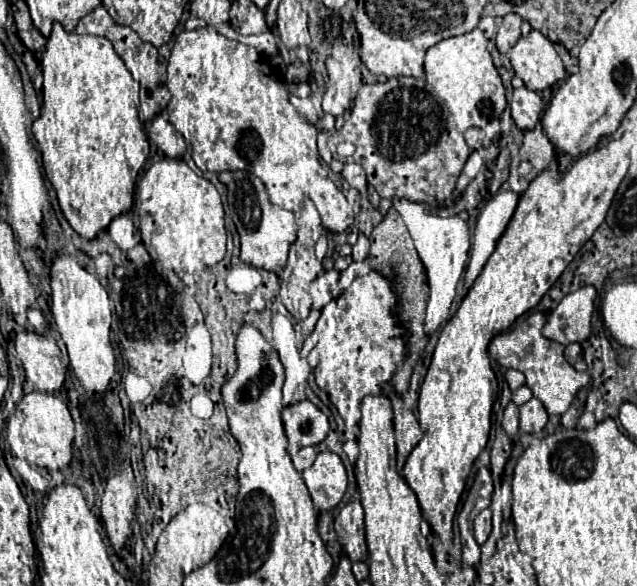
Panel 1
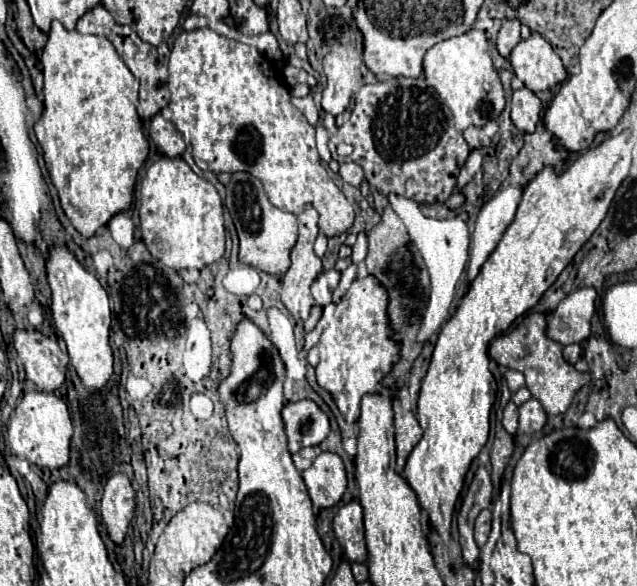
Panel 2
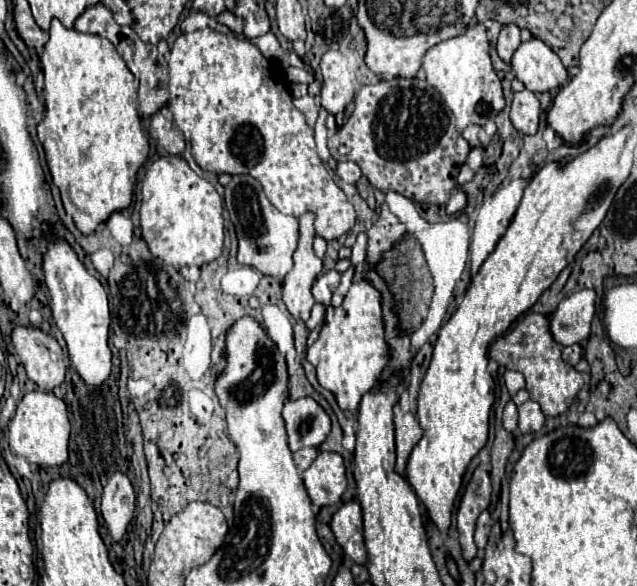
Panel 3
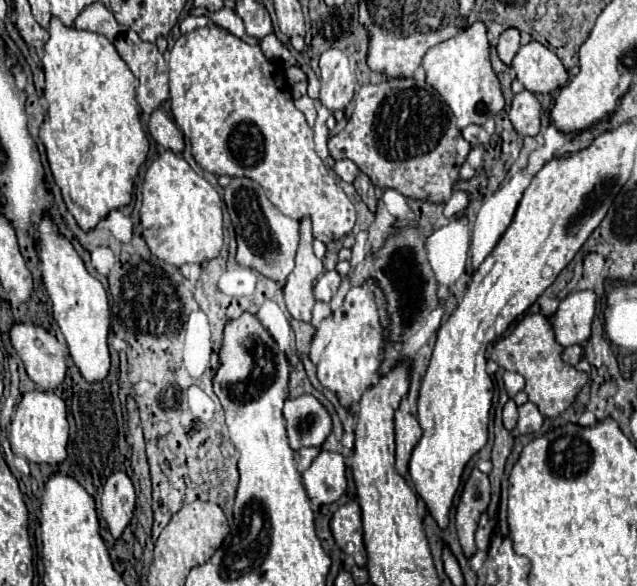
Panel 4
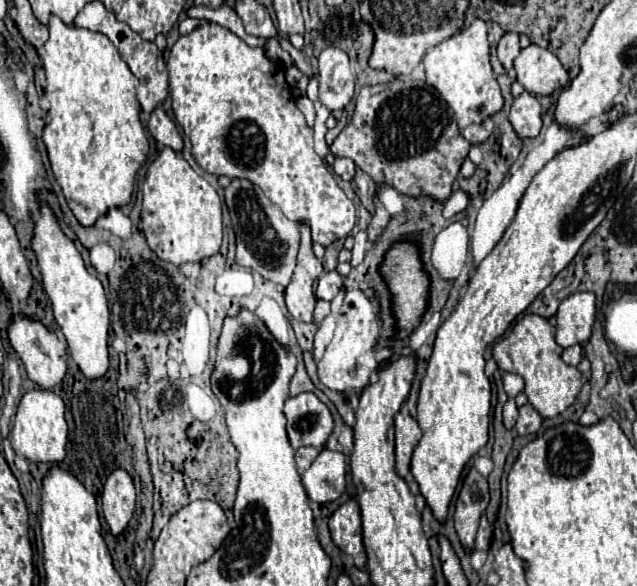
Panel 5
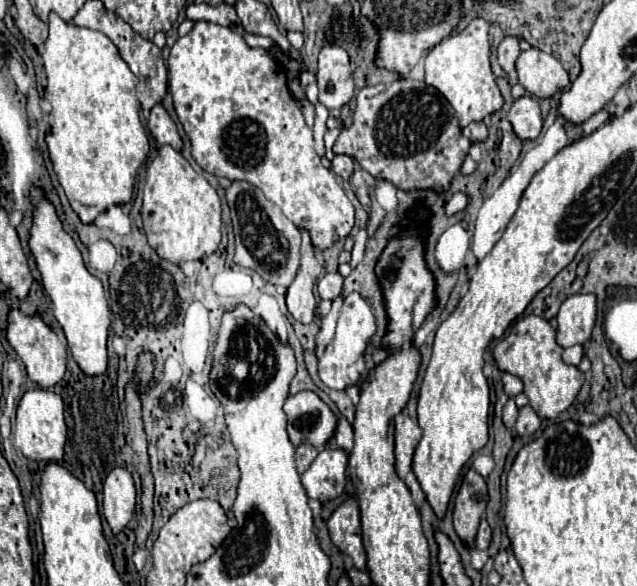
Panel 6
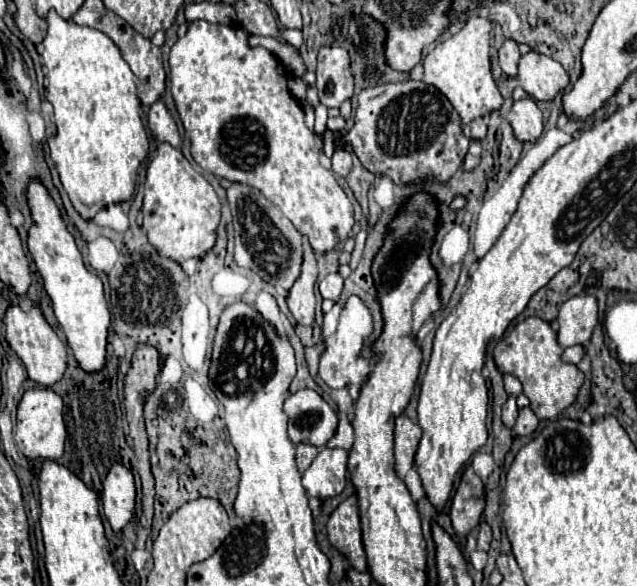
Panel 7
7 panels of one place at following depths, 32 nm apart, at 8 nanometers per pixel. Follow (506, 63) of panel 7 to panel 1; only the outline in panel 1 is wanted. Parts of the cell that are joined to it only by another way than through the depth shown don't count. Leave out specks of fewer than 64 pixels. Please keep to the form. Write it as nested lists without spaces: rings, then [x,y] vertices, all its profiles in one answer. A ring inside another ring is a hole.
[[[508,14],[502,18],[502,24],[500,24],[496,40],[494,40],[500,54],[508,54],[510,48],[520,40],[520,36],[522,36],[520,26],[522,26],[522,20],[516,14]]]

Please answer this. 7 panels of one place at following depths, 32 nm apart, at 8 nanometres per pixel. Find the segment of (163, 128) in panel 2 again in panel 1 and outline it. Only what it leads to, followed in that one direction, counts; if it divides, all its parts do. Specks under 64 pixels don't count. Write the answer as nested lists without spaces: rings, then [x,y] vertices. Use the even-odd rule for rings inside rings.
[[[158,114],[156,118],[152,118],[150,126],[150,140],[170,158],[180,158],[186,152],[186,142],[182,138],[182,134],[168,122],[168,118],[164,114]]]

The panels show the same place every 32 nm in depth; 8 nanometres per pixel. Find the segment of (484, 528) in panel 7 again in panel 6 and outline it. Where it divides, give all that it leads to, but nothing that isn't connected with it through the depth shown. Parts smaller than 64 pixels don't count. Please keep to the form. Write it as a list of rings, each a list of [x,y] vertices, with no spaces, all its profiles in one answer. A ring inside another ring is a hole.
[[[482,518],[480,528],[478,528],[478,534],[476,534],[476,548],[478,548],[478,550],[488,550],[490,538],[492,538],[492,528],[488,526],[486,518]]]

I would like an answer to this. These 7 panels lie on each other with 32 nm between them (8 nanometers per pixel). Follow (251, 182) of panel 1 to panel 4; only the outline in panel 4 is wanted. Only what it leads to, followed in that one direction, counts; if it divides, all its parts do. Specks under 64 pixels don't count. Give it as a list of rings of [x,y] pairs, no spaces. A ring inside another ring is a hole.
[[[232,178],[226,186],[224,202],[228,206],[236,240],[238,240],[238,254],[236,260],[242,266],[254,268],[266,278],[272,278],[278,284],[286,284],[288,274],[294,268],[294,256],[298,248],[298,220],[284,216],[264,194],[264,190],[248,178]]]

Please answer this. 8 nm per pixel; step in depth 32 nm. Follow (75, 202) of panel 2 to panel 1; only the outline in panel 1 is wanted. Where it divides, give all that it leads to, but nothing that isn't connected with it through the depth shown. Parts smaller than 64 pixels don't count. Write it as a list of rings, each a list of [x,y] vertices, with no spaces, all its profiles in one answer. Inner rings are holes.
[[[58,22],[52,24],[42,54],[42,78],[42,114],[32,124],[32,132],[48,164],[48,178],[64,216],[82,238],[90,240],[98,230],[106,228],[114,216],[132,208],[135,184],[150,153],[144,124],[138,118],[138,82],[106,38],[66,32]]]

